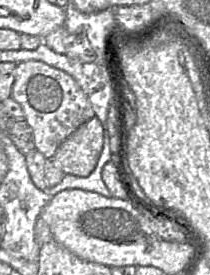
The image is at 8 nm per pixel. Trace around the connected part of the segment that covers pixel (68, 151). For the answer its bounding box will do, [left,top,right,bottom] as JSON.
[50,116,104,177]

